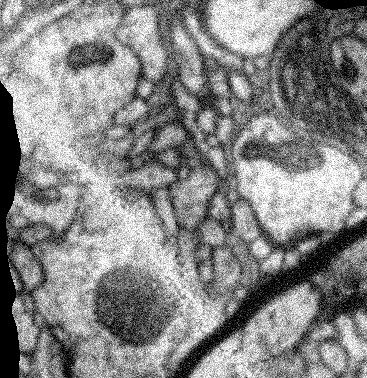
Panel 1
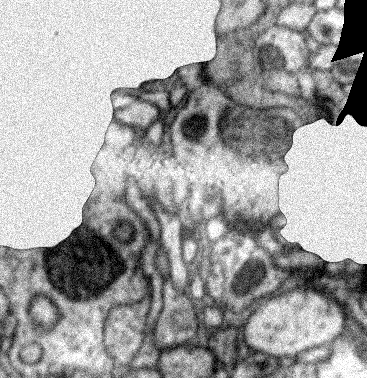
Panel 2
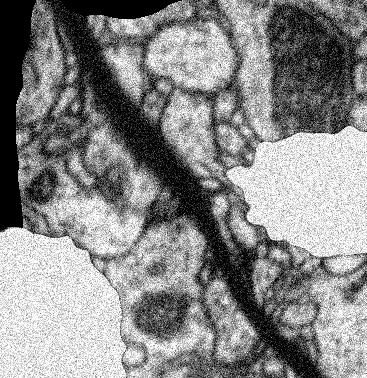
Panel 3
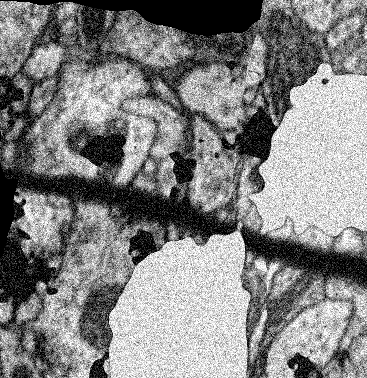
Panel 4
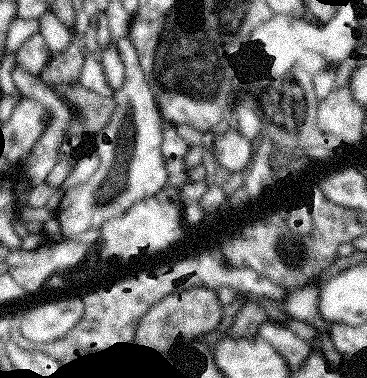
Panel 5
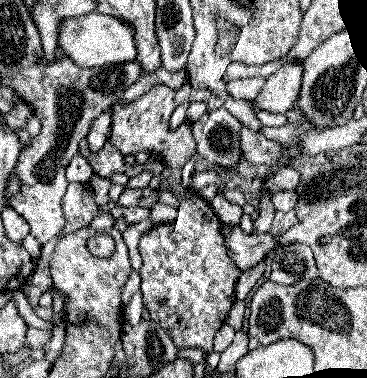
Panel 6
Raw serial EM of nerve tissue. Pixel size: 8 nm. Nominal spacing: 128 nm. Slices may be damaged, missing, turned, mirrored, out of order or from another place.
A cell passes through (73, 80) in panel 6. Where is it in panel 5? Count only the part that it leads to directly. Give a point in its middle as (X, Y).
(17, 140)

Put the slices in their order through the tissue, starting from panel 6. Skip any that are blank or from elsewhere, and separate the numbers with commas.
6, 3, 4, 1, 2, 5

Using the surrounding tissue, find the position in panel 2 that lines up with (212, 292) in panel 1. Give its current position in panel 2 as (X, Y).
(178, 264)

